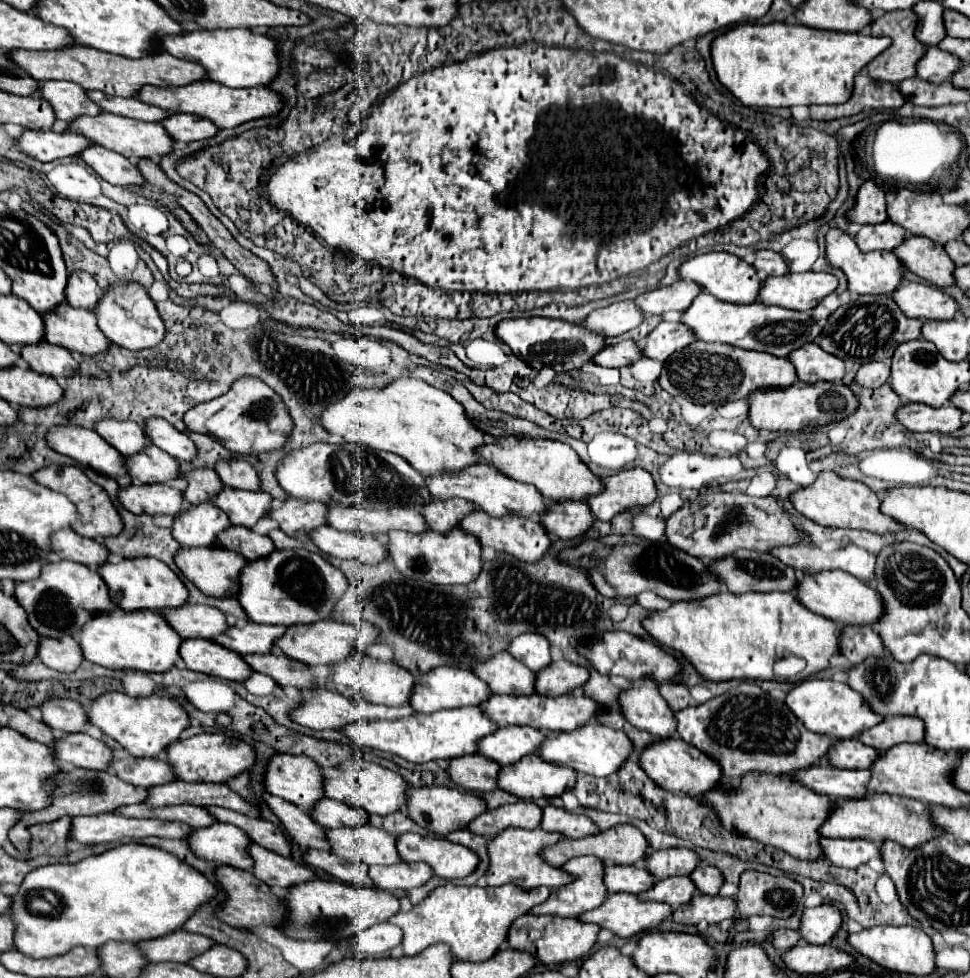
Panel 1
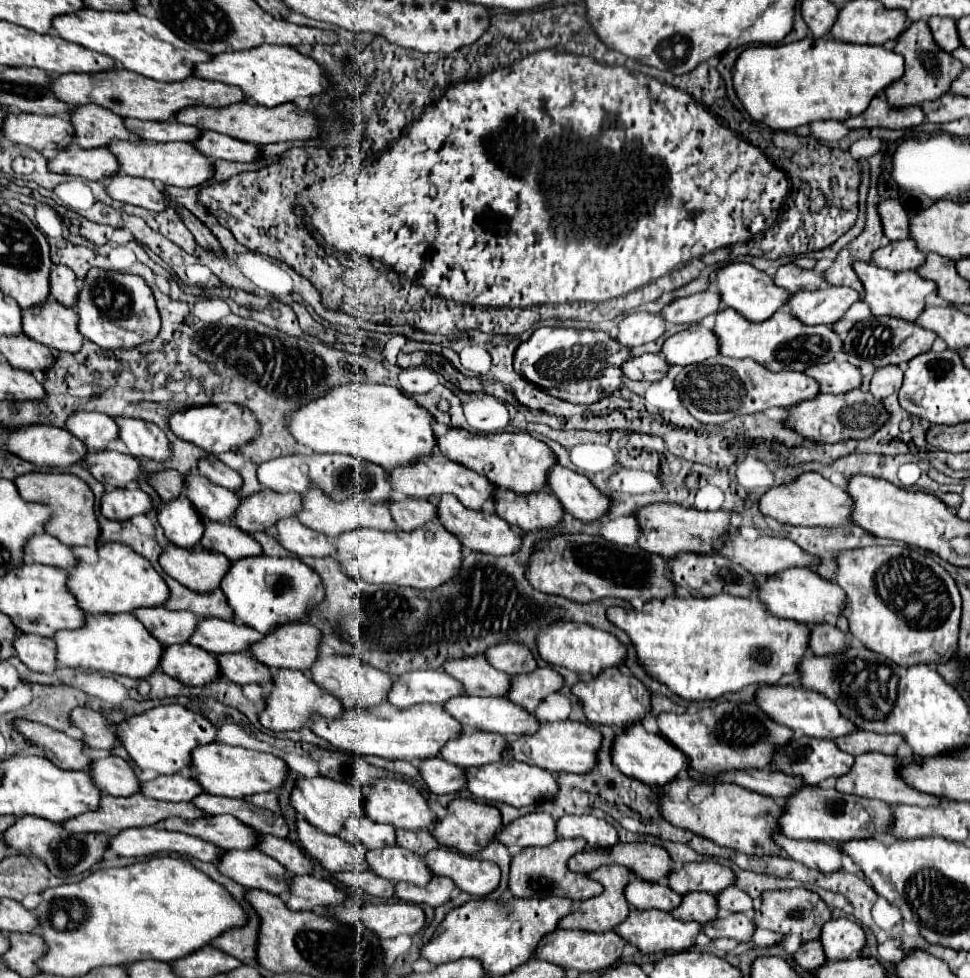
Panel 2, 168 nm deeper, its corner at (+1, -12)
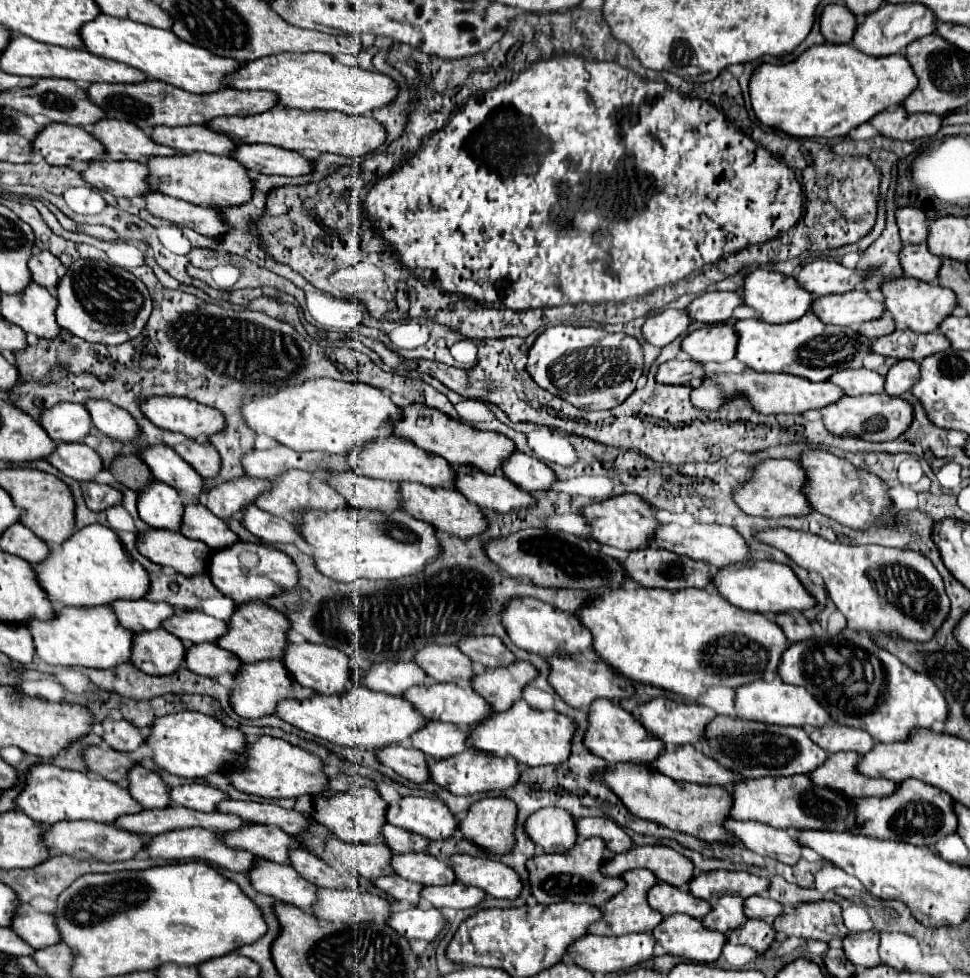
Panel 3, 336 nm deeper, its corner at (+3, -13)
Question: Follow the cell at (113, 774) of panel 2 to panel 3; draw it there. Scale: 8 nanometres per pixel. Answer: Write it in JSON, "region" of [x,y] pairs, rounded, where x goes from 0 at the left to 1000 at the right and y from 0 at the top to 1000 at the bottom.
{"region":[[[136,783],[132,789],[132,810],[146,826],[169,826],[173,824],[173,804],[161,789],[146,783]]]}

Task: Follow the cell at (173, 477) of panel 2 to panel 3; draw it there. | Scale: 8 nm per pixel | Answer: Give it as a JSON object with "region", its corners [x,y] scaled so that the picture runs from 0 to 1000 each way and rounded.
{"region":[[[124,466],[115,472],[113,483],[132,499],[146,503],[153,493],[159,491],[155,479],[151,476],[151,472],[146,472],[142,466]]]}

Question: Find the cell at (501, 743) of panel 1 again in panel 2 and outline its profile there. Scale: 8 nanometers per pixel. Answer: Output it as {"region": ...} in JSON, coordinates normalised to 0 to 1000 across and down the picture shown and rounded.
{"region":[[[476,747],[468,758],[462,758],[456,764],[454,774],[476,786],[480,786],[485,782],[497,784],[501,780],[515,778],[522,764],[524,764],[524,758],[513,749]]]}

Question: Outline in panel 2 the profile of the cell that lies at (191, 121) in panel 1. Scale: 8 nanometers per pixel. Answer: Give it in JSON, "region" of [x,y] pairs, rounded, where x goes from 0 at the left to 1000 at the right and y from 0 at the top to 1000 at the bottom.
{"region":[[[208,134],[206,142],[200,144],[200,148],[208,152],[208,156],[212,156],[212,161],[216,163],[262,167],[268,161],[268,150],[221,134]]]}

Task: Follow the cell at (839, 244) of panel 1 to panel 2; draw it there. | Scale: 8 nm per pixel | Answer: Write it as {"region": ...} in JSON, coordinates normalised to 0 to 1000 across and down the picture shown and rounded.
{"region":[[[880,269],[880,277],[885,279],[887,287],[893,293],[891,308],[897,312],[901,322],[915,322],[915,324],[930,324],[932,328],[942,330],[951,316],[955,314],[955,304],[959,300],[965,300],[965,289],[951,285],[944,277],[930,277],[922,279],[915,275],[907,275],[899,269]]]}

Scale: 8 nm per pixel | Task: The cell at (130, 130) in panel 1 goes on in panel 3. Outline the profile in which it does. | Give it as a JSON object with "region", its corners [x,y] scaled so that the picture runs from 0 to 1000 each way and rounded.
{"region":[[[214,155],[181,157],[181,160],[159,160],[151,166],[153,182],[157,194],[165,194],[173,200],[198,207],[202,211],[237,211],[249,209],[260,200],[260,188],[256,174],[247,170],[237,160],[223,160]]]}

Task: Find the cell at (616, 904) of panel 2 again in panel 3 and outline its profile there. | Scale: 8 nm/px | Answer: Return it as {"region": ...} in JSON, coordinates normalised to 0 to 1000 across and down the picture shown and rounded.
{"region":[[[656,888],[656,890],[647,890],[639,896],[645,906],[639,914],[635,914],[633,918],[629,918],[623,924],[621,930],[621,939],[614,941],[612,945],[606,947],[608,955],[619,955],[619,957],[643,957],[643,955],[652,955],[652,953],[670,953],[672,947],[680,945],[682,935],[674,933],[668,922],[666,922],[666,910],[670,910],[676,904],[676,896],[670,890],[664,888]]]}

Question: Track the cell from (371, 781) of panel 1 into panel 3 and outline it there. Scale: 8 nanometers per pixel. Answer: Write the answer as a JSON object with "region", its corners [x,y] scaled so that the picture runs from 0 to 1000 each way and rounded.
{"region":[[[416,814],[412,818],[406,818],[400,822],[398,838],[410,847],[443,859],[464,857],[472,847],[468,832],[460,826],[458,820],[449,816]]]}

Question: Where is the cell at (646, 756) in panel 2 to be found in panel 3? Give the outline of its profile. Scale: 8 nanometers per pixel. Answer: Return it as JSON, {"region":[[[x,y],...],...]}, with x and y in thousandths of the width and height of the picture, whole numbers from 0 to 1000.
{"region":[[[619,716],[610,720],[608,726],[608,744],[604,748],[602,761],[619,775],[623,775],[627,781],[672,781],[687,765],[680,755],[670,751],[658,734],[654,734],[649,728],[645,728],[641,722],[631,720],[627,716]]]}

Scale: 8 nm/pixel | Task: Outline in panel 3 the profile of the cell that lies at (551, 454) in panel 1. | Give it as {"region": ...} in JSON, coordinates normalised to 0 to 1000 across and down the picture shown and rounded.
{"region":[[[429,413],[416,417],[416,427],[412,431],[408,431],[408,440],[412,440],[410,446],[425,450],[431,458],[435,458],[443,464],[456,466],[470,476],[493,479],[499,485],[511,485],[518,479],[518,474],[532,462],[532,454],[526,448],[522,448],[520,444],[491,440],[482,434],[462,427],[460,423],[456,423],[452,419],[433,417]]]}

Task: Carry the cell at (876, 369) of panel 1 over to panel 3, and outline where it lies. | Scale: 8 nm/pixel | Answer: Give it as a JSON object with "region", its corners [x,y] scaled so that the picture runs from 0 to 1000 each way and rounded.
{"region":[[[938,368],[924,370],[913,382],[911,401],[915,405],[928,405],[928,403],[936,401],[940,397],[940,393],[944,391],[946,382],[948,382],[948,376],[944,370],[938,370]]]}

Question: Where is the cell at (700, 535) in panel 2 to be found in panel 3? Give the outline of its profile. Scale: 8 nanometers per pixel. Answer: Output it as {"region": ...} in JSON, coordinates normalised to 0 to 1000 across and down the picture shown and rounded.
{"region":[[[641,505],[616,515],[608,515],[600,521],[600,526],[608,532],[610,536],[610,548],[619,556],[627,556],[645,564],[662,562],[672,556],[672,546],[680,540],[680,532],[676,530],[676,519],[660,509],[658,505]]]}

